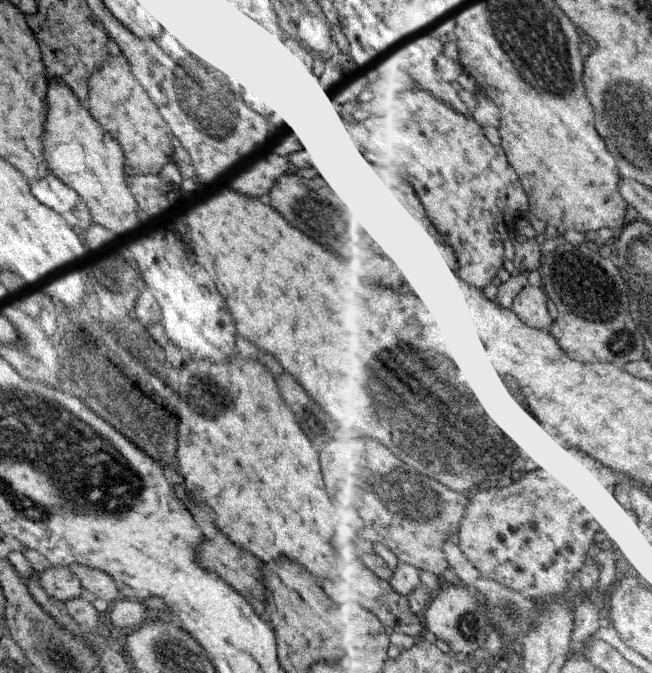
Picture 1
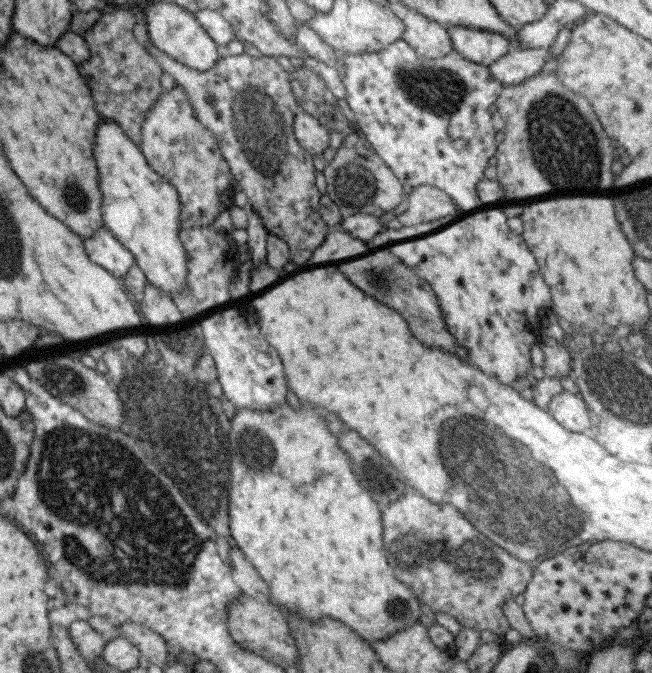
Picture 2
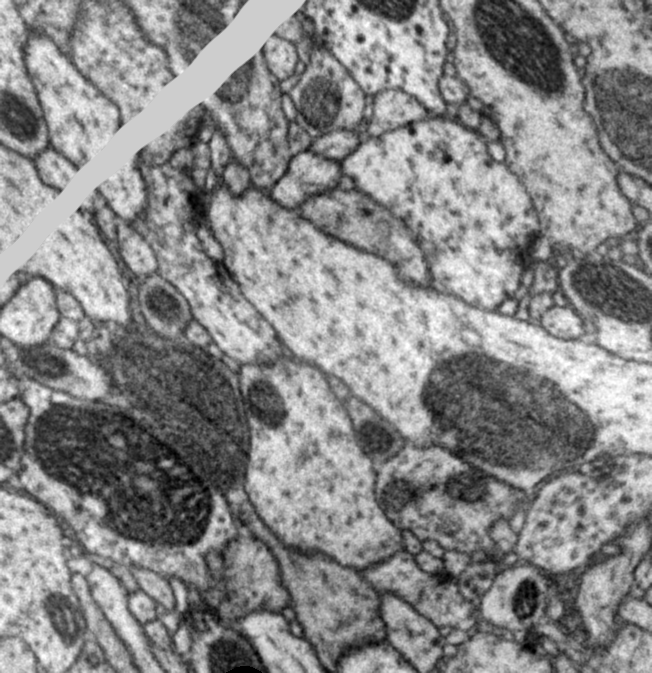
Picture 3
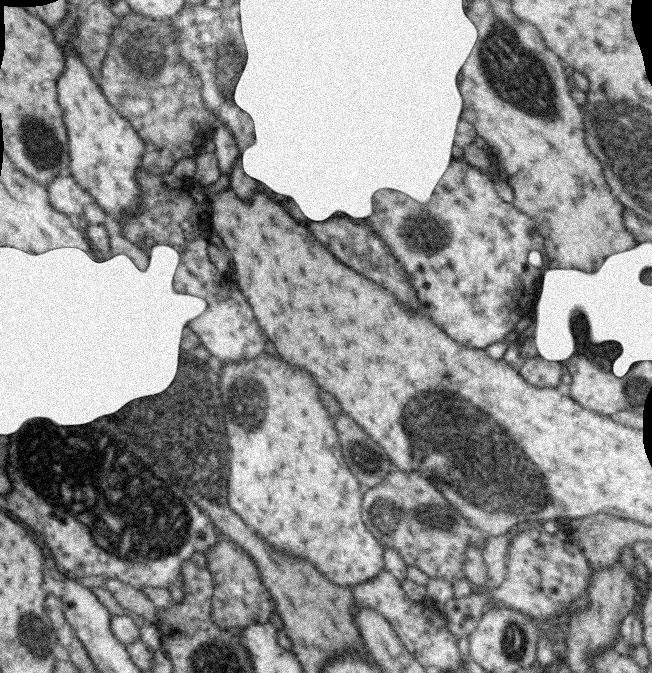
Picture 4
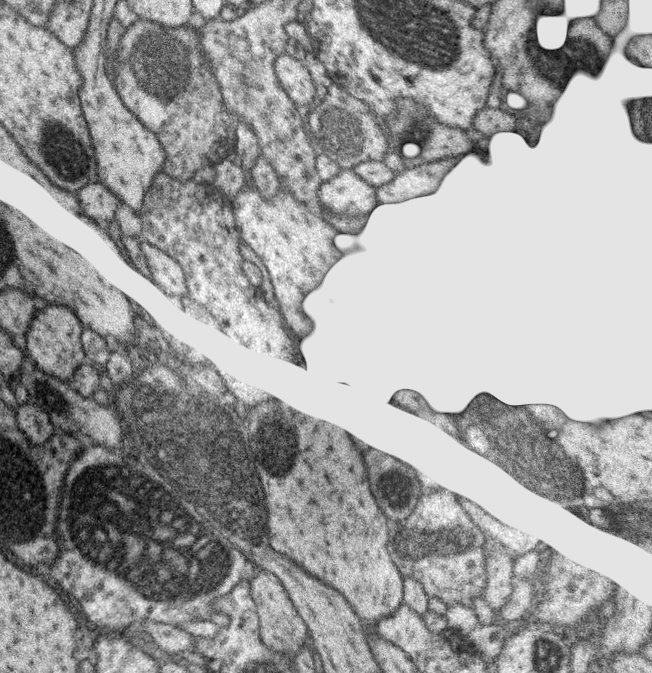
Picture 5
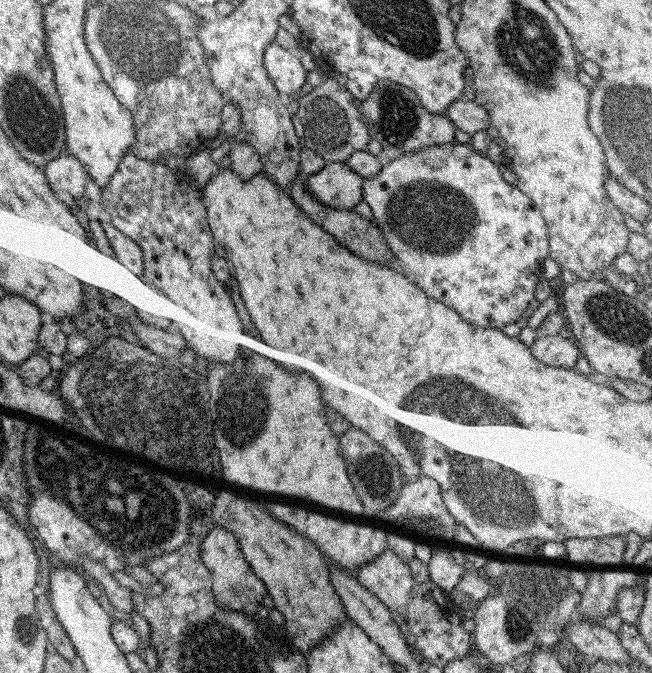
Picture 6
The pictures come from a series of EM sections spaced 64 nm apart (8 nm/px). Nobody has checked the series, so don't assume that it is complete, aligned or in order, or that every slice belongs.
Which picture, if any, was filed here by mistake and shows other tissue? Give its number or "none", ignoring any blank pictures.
none

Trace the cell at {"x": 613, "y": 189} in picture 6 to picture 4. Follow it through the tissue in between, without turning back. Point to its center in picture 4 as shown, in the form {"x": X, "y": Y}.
{"x": 647, "y": 234}

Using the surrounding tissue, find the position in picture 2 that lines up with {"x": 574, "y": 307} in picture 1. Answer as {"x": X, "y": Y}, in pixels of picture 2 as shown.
{"x": 614, "y": 412}

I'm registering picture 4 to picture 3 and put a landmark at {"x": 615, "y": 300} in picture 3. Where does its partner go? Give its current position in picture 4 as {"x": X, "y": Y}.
{"x": 602, "y": 351}

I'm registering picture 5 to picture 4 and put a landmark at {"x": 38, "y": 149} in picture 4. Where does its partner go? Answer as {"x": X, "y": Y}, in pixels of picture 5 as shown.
{"x": 69, "y": 165}

